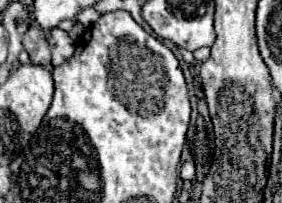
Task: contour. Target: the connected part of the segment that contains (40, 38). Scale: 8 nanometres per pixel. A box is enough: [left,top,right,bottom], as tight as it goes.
[23,26,51,66]

